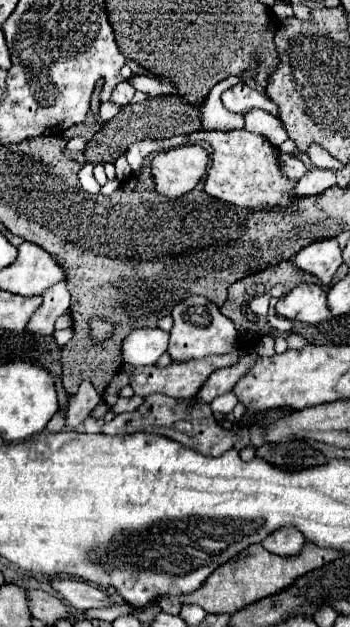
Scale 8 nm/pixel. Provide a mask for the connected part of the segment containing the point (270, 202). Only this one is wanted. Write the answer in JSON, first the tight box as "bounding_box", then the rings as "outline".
{"bounding_box":[128,130,298,208],"outline":[[[230,130],[230,132],[196,132],[196,134],[188,134],[188,136],[176,136],[176,138],[168,138],[168,140],[140,140],[134,142],[128,152],[128,164],[133,172],[138,172],[142,168],[144,158],[148,158],[154,152],[162,152],[168,150],[172,146],[180,146],[180,144],[190,144],[190,142],[200,142],[206,140],[210,142],[212,150],[214,150],[214,158],[212,158],[212,166],[208,168],[206,180],[204,180],[204,190],[208,196],[218,198],[222,202],[230,202],[242,208],[290,208],[296,204],[298,196],[294,192],[296,180],[284,176],[284,172],[280,170],[280,160],[278,160],[278,152],[276,148],[270,144],[268,138],[248,132],[248,130]]]}

